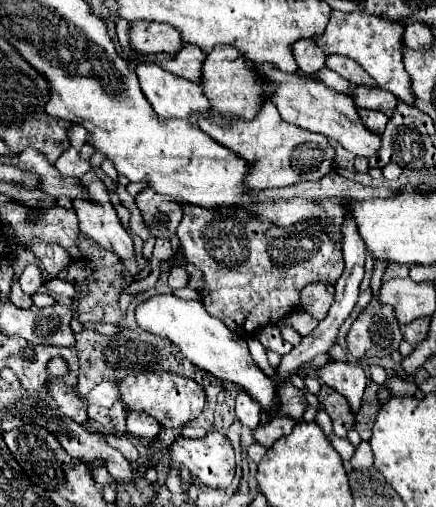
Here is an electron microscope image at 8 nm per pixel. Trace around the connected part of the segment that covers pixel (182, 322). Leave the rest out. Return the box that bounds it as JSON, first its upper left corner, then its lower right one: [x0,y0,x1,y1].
[135,294,277,406]

